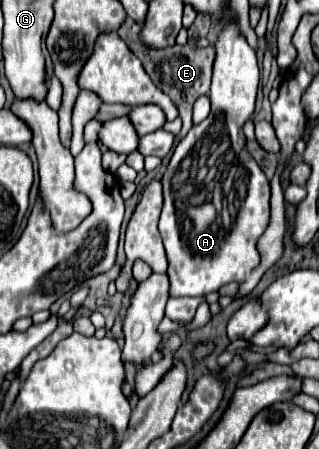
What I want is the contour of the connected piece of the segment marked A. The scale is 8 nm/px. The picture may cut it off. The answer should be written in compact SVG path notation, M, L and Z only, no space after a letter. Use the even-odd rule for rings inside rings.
M227 23L219 39L215 43L217 57L213 65L213 83L211 83L211 113L205 121L179 141L173 151L173 157L163 173L163 197L165 205L161 211L159 231L163 237L163 245L169 259L169 281L171 281L171 297L195 297L219 291L223 285L231 281L243 283L249 273L259 267L261 253L257 249L257 241L267 231L271 221L271 187L263 169L255 163L245 147L243 125L251 119L255 111L255 97L259 87L259 67L255 51L247 45L243 37L239 37L239 29L235 23ZM205 207L211 209L211 217L205 217Z

